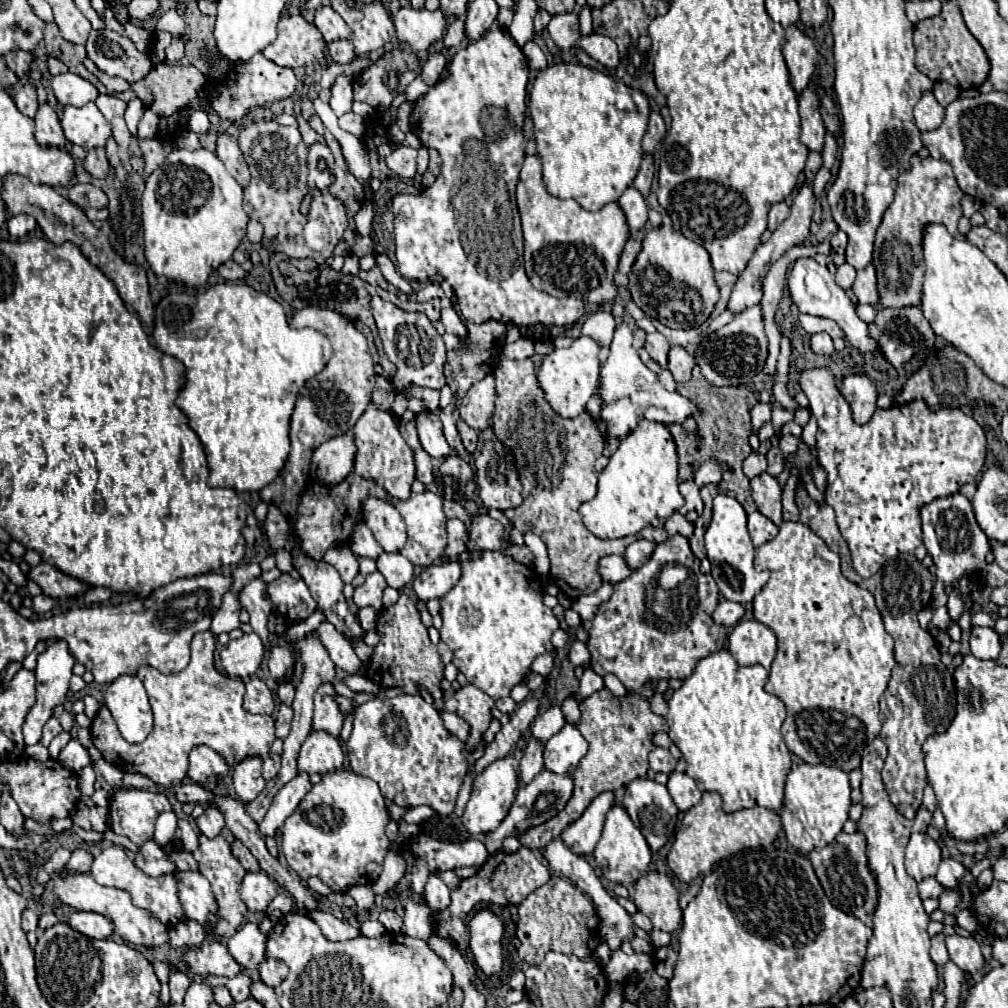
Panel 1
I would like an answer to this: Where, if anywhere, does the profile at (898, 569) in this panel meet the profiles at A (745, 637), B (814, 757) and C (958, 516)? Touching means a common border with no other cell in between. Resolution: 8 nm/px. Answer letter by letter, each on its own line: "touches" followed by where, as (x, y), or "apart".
A: apart
B: touches (859, 587)
C: touches (933, 579)

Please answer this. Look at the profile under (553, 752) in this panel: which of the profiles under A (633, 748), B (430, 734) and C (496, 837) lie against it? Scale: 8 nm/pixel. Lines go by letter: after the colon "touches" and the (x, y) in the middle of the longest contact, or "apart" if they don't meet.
A: touches (586, 751)
B: apart
C: touches (558, 773)

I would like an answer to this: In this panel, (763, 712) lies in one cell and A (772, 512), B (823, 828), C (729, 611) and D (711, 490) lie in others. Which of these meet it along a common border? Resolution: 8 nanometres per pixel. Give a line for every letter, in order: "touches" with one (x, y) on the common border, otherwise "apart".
A: apart
B: touches (784, 787)
C: apart
D: apart

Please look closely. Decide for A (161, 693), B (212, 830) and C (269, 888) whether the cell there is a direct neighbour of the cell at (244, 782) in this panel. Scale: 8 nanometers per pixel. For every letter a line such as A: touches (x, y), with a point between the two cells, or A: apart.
A: touches (246, 757)
B: apart
C: apart

